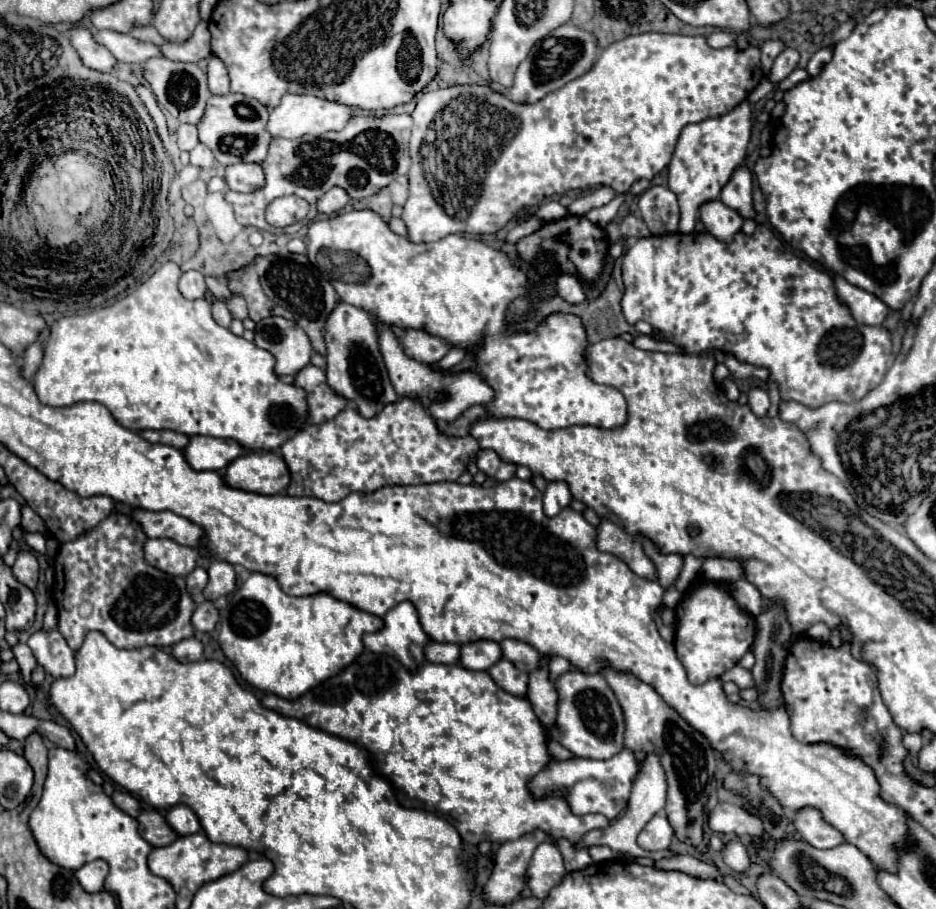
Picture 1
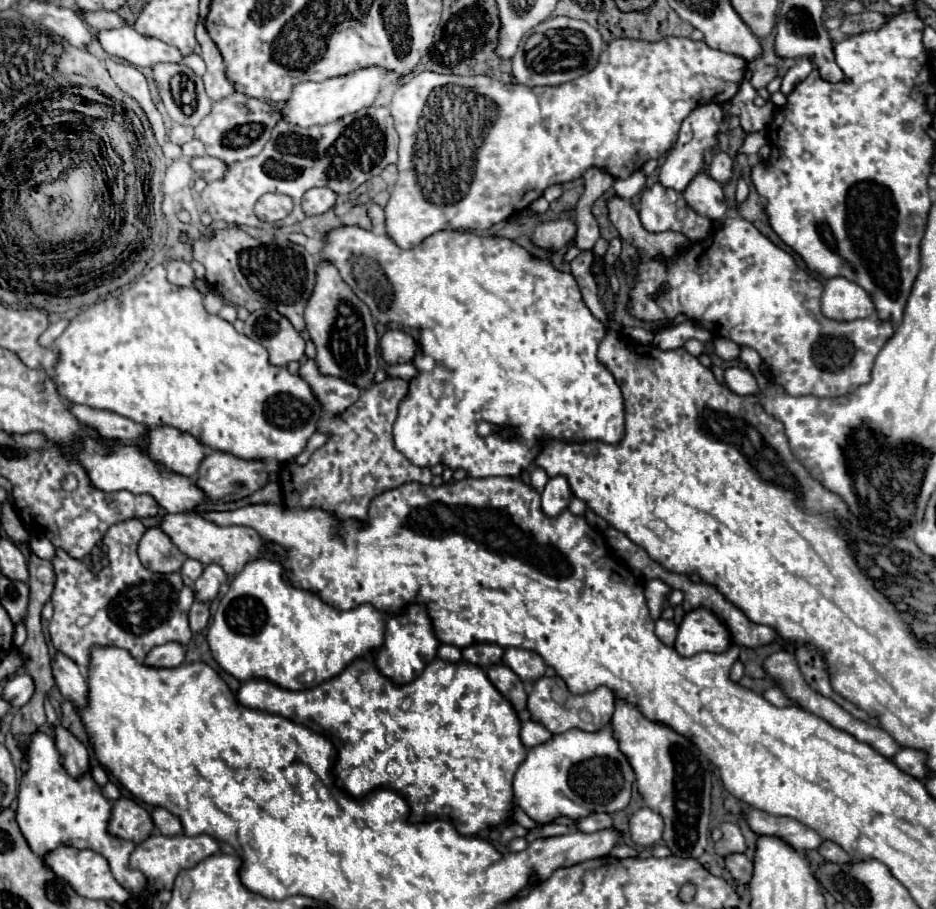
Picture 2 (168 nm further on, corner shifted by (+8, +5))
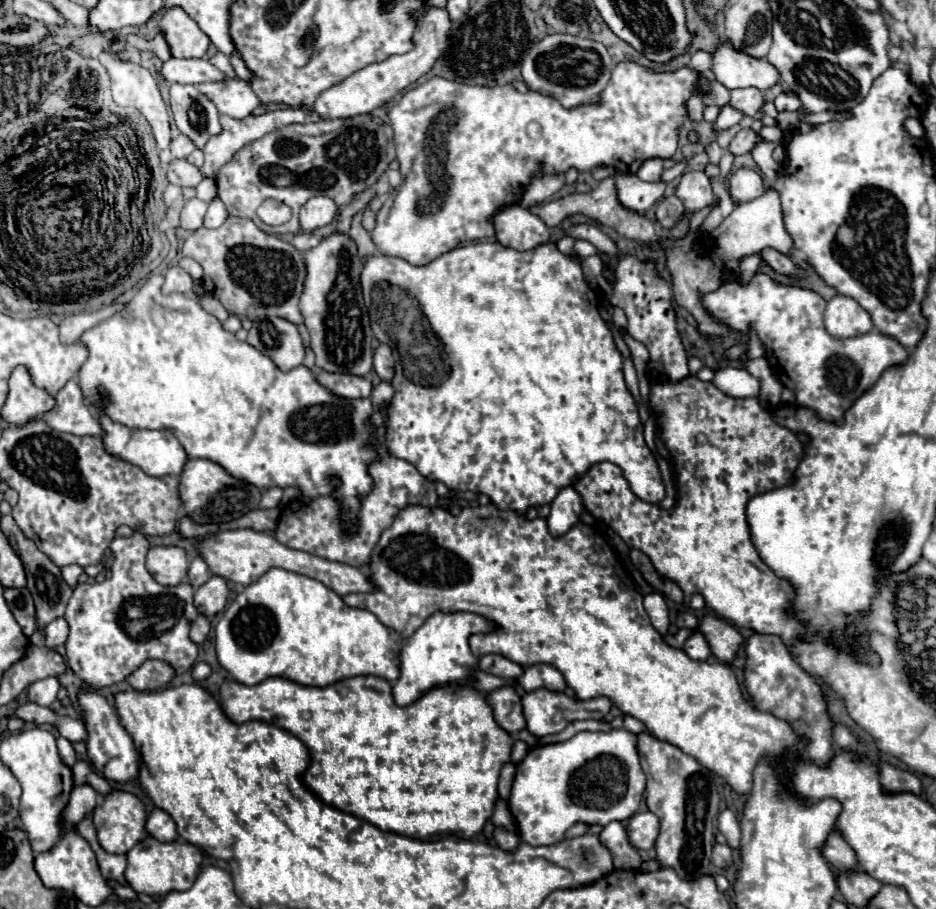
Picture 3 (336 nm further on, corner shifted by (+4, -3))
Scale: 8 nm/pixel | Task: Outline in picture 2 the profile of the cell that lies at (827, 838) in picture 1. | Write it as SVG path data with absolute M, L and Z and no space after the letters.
M822 841L822 845L818 847L818 853L826 859L826 861L836 861L836 863L848 863L850 861L850 857L848 857L848 853L842 849L842 847L838 847L836 843L832 843L832 841Z

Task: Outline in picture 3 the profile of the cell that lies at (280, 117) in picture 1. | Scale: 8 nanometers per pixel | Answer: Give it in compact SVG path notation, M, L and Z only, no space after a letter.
M432 7L418 23L416 23L416 31L412 35L412 43L414 49L404 53L404 55L392 55L382 63L374 63L368 65L360 71L356 71L354 75L350 75L346 81L326 89L314 103L314 111L322 117L322 119L346 119L346 117L354 117L354 115L364 115L364 113L372 113L374 109L382 107L384 103L388 103L392 97L396 97L400 91L404 91L406 87L410 87L412 83L416 83L422 75L426 75L436 59L440 57L440 51L444 51L444 39L448 39L448 31L450 31L450 19L448 13L444 9Z

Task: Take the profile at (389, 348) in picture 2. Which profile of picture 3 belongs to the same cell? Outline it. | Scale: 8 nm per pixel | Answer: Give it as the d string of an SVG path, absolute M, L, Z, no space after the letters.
M378 345L374 351L374 371L382 381L390 381L394 375L394 363L392 363L392 351L388 345Z

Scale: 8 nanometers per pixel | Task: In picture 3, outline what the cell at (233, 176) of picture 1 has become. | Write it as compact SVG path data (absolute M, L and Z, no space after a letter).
M172 159L166 173L168 181L178 187L196 187L204 177L202 173L184 159Z

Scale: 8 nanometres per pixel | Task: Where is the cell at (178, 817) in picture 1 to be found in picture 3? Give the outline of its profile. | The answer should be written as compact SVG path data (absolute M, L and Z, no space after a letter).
M154 809L146 821L146 829L152 837L156 837L158 841L176 841L178 833L176 833L176 823L172 821L172 817L162 811L162 809Z

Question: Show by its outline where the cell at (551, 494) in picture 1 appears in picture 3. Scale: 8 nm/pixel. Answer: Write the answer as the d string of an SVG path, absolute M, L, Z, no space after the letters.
M564 487L552 501L548 529L552 531L552 535L564 535L564 531L570 531L580 521L582 511L582 499L576 493L576 489Z

